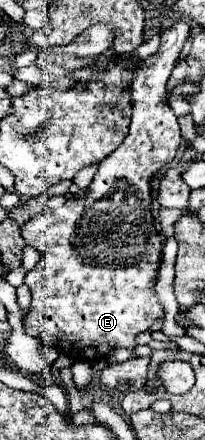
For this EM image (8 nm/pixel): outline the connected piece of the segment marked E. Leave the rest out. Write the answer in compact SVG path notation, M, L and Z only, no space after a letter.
M179 19L177 25L169 27L167 31L163 31L161 35L161 47L155 55L147 57L141 67L137 69L137 77L131 85L131 93L133 93L133 99L135 99L135 105L133 105L133 119L131 119L131 127L129 127L129 135L125 137L125 141L121 143L121 147L117 151L113 151L97 169L95 177L93 177L93 183L79 191L73 199L69 199L63 207L59 209L45 209L43 213L35 215L33 219L29 219L23 227L21 227L21 235L25 237L25 243L33 249L37 249L41 253L41 259L37 261L37 265L25 275L25 283L27 287L31 289L31 295L33 295L33 301L31 301L31 307L29 307L29 313L25 315L23 323L25 323L25 333L31 335L31 337L37 337L41 341L41 345L45 349L57 349L65 355L69 355L73 361L93 361L93 359L101 359L101 357L107 357L113 349L119 349L119 347L125 347L125 349L131 349L131 347L137 347L135 343L135 337L143 331L149 331L149 327L153 325L153 321L161 319L165 315L165 309L163 305L157 301L155 297L155 283L157 283L157 271L159 271L159 265L161 265L161 259L163 259L163 239L159 237L159 231L155 229L155 223L153 223L153 211L151 211L151 179L157 175L157 171L163 169L163 165L171 163L177 155L177 149L181 145L181 133L179 133L179 123L177 123L177 117L173 113L173 109L165 103L165 93L167 93L167 79L175 67L175 61L179 59L181 55L181 49L183 49L183 43L185 39L189 37L189 23L185 19Z

